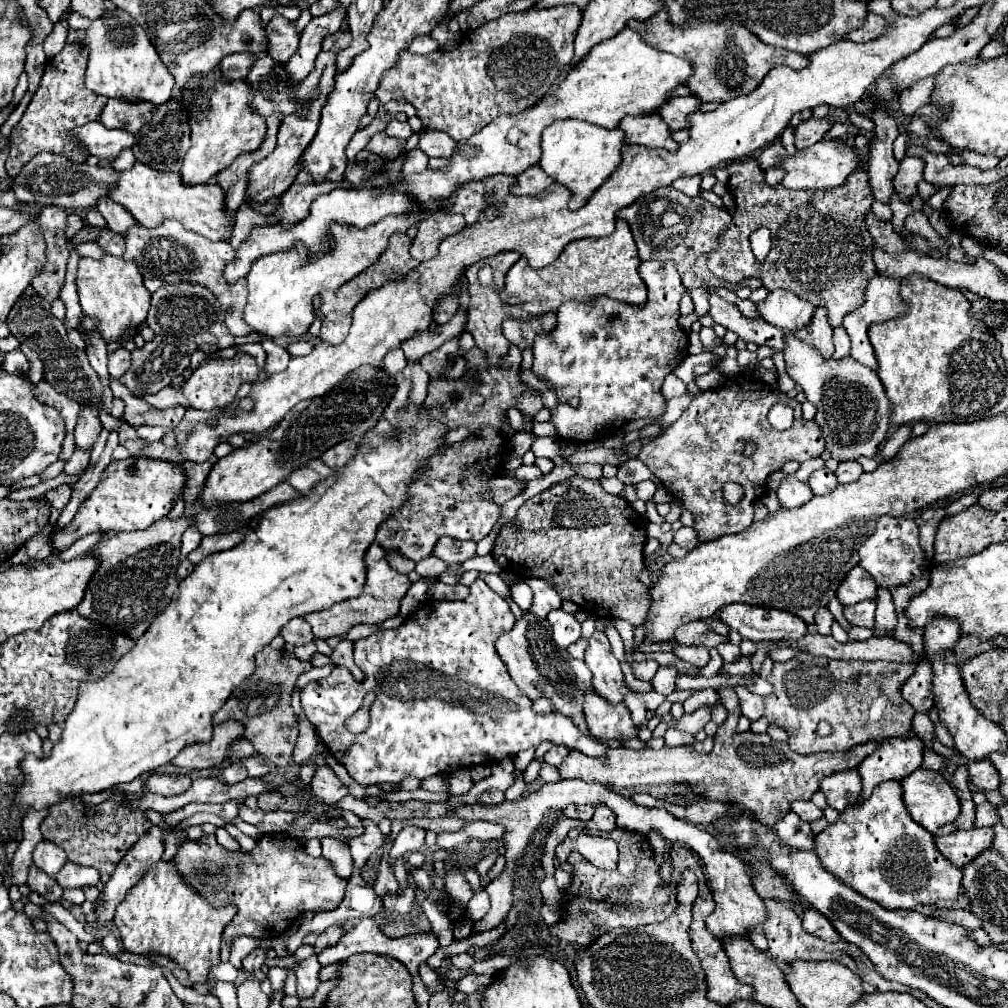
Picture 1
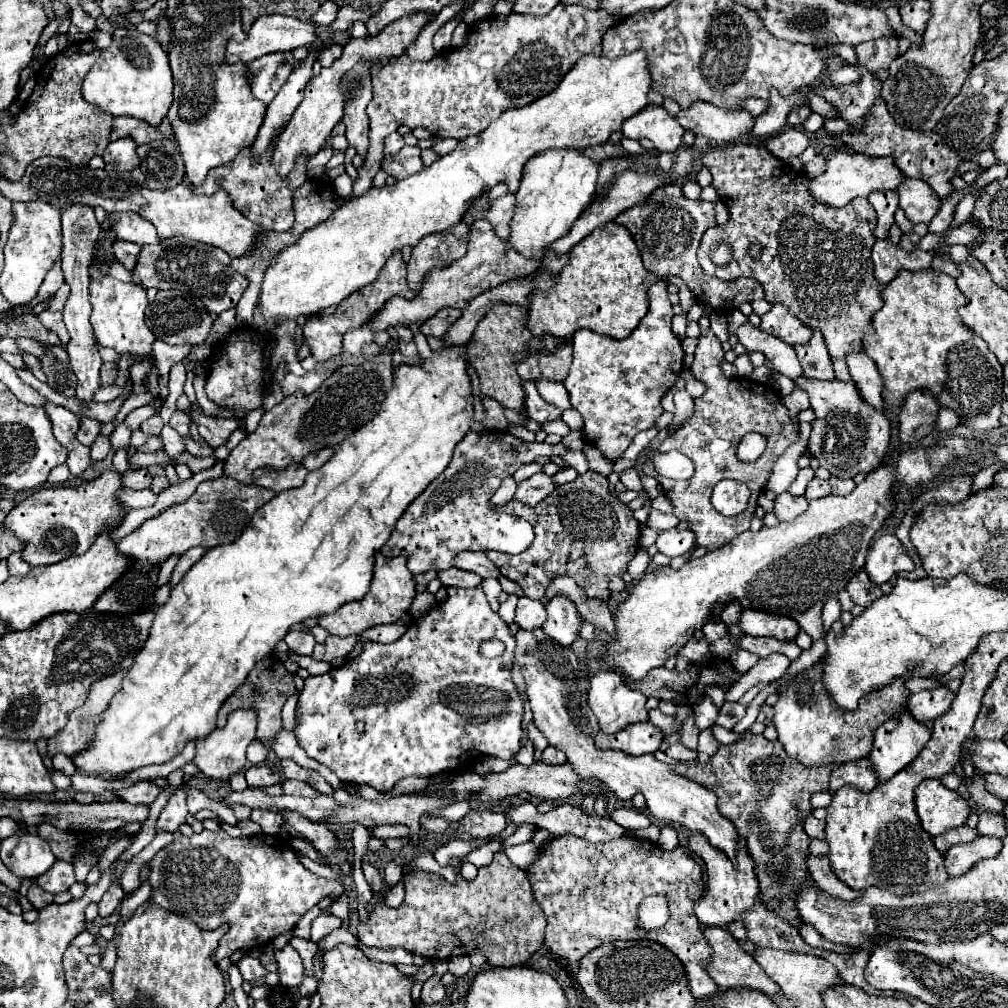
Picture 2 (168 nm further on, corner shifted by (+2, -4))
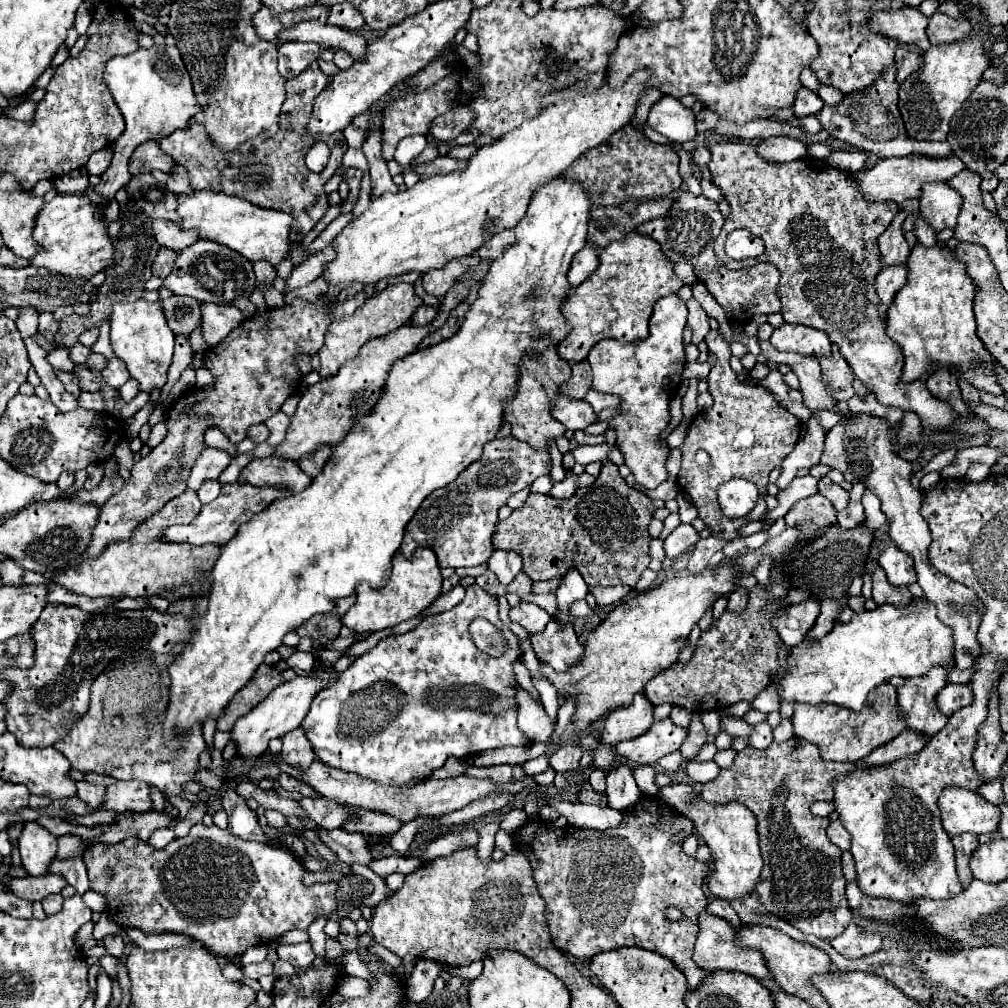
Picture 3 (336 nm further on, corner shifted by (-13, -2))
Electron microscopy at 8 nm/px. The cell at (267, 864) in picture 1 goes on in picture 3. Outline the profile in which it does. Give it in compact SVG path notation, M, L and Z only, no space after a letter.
M198 823L190 829L190 833L186 837L174 839L172 843L168 843L164 849L152 849L148 843L138 841L134 837L116 843L116 845L96 845L92 849L88 849L84 853L84 863L86 863L86 871L90 877L90 889L96 893L102 893L106 897L106 911L110 915L110 919L124 927L124 929L140 929L142 933L182 933L182 935L190 935L200 939L204 945L208 945L210 951L214 951L216 955L240 955L244 953L248 947L252 945L268 945L270 941L274 941L276 937L284 935L286 931L292 929L302 929L306 931L310 927L310 923L314 923L320 915L334 915L338 909L338 901L336 901L336 883L316 883L312 887L304 887L302 885L302 875L304 869L300 867L300 863L294 859L294 855L282 847L276 845L268 845L268 843L258 843L258 841L244 841L240 837L234 837L228 829L218 829L216 825L206 827L204 823Z

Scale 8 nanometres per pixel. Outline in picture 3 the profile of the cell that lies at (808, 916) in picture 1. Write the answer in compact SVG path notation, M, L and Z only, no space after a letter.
M852 923L842 935L834 937L830 945L846 959L860 959L880 951L882 937L876 937L876 933L868 933L868 929L860 929L860 925Z

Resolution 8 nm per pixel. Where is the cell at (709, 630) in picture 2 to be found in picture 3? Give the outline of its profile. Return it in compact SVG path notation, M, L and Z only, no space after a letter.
M736 587L730 595L728 595L728 609L730 611L742 611L748 603L748 591L744 587Z

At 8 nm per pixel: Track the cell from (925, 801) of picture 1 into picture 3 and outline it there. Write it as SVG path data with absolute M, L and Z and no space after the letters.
M946 787L940 795L938 807L942 811L944 831L950 837L960 833L990 835L998 831L1000 809L974 791Z

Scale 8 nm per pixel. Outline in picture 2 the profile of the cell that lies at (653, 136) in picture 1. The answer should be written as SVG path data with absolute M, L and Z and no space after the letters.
M653 103L623 123L623 137L635 141L649 139L659 153L677 151L681 147L683 133L685 129L663 107Z

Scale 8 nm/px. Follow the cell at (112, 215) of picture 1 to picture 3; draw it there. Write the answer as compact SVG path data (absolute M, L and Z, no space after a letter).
M156 219L154 225L154 237L162 247L168 247L176 253L180 253L182 249L186 249L188 245L194 245L200 237L196 237L196 229L180 229L180 225L172 223L172 221L160 221Z

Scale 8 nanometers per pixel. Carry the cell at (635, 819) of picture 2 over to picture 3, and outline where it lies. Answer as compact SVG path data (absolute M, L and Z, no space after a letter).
M550 801L558 815L564 815L570 825L584 829L610 829L622 821L622 813L610 807L598 805L582 805L582 803L566 803L566 801Z

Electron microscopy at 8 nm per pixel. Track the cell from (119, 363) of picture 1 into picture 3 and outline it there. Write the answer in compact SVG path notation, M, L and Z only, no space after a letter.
M118 357L108 359L108 361L106 361L106 367L102 369L102 379L104 379L106 385L110 385L110 387L114 387L114 389L120 389L120 387L130 379L124 361L120 361Z

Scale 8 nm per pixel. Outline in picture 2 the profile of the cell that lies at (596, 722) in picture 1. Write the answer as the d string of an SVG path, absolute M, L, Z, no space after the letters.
M633 723L633 727L625 727L617 731L617 735L605 735L603 731L595 735L595 745L599 749L619 749L629 755L655 753L661 741L663 733L651 723Z

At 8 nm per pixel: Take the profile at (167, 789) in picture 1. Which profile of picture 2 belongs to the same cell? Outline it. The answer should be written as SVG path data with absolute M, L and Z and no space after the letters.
M139 781L135 783L133 787L129 789L121 789L121 791L115 791L121 799L129 801L129 803L153 803L153 799L159 795L159 787L151 781Z

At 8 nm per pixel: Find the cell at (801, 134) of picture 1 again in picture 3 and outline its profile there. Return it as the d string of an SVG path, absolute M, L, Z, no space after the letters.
M770 137L756 145L756 153L772 163L788 163L808 155L808 147L790 137Z

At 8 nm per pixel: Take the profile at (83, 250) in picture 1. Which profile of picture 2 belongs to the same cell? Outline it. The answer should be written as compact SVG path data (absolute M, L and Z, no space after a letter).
M111 263L111 267L109 267L109 275L111 277L115 277L115 279L119 279L119 281L133 281L131 279L131 273L121 265L121 263Z

